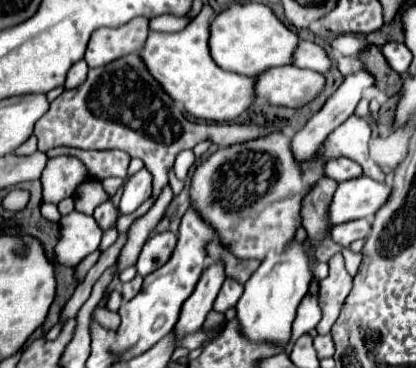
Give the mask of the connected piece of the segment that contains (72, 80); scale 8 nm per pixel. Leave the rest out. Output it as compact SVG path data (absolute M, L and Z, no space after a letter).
M79 60L77 64L73 64L73 68L69 70L69 76L67 76L67 80L65 80L65 88L77 88L77 86L81 86L83 82L85 82L85 78L87 78L87 62L85 60Z

